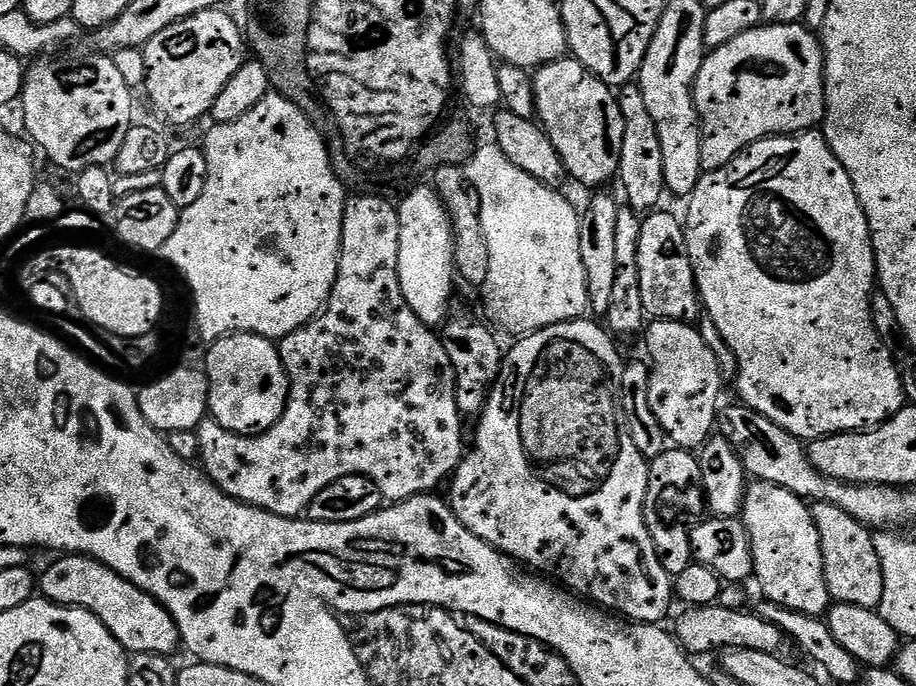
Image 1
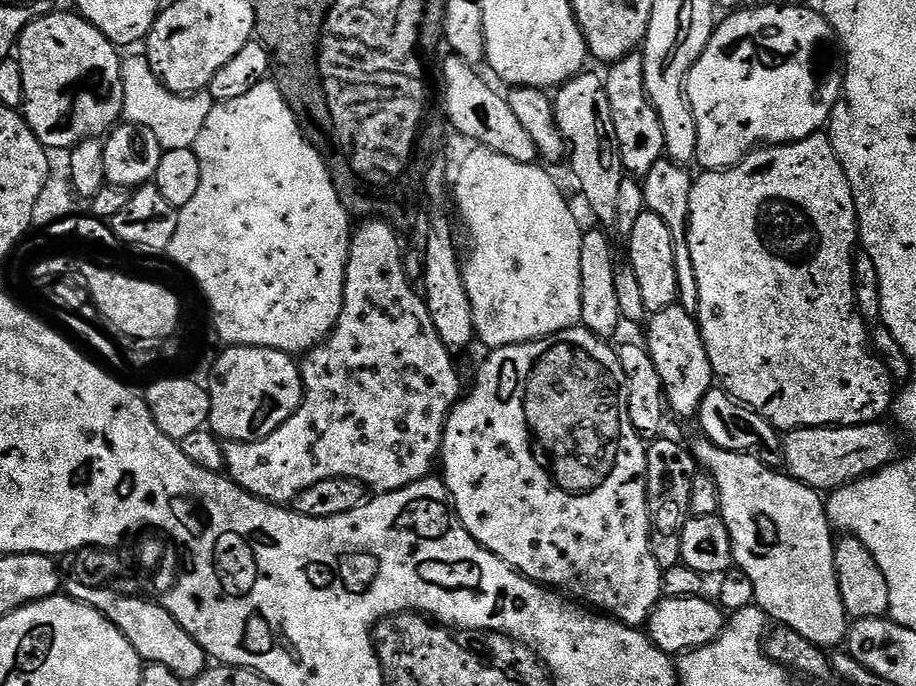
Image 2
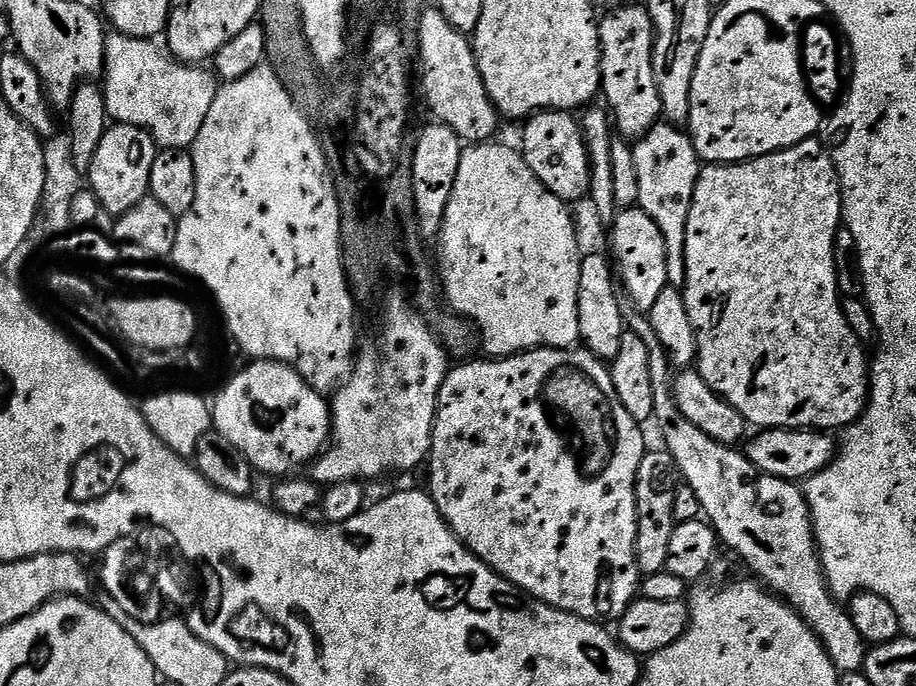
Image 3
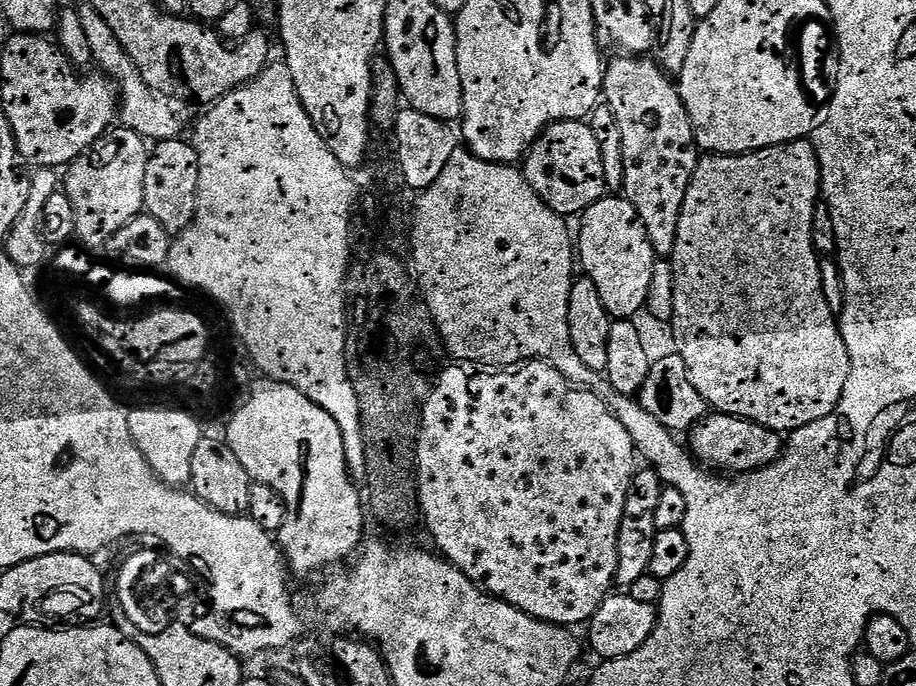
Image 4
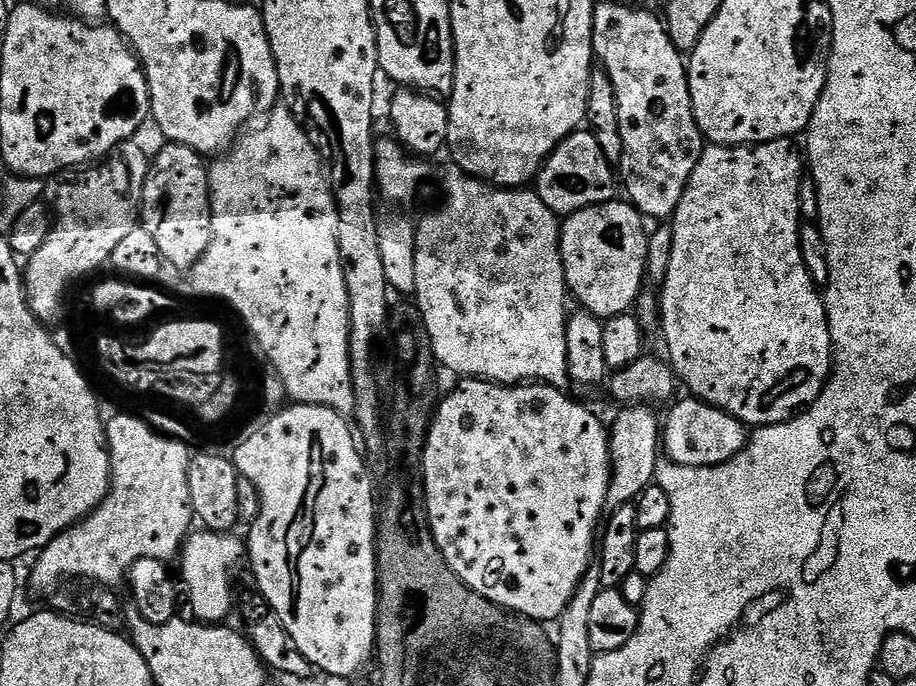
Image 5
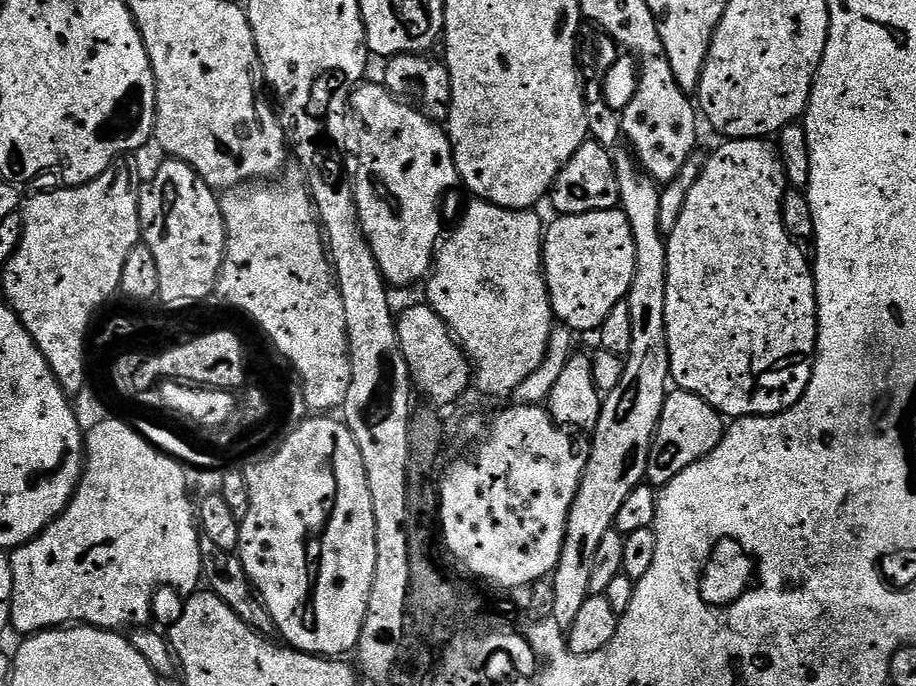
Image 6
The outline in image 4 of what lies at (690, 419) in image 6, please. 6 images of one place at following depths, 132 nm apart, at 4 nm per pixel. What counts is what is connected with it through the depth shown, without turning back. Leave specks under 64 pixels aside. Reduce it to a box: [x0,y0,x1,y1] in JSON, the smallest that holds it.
[690,412,786,474]

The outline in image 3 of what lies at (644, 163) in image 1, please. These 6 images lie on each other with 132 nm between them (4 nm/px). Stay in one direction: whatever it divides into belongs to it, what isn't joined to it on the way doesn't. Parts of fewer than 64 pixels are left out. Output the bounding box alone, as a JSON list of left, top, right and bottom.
[598,3,662,138]

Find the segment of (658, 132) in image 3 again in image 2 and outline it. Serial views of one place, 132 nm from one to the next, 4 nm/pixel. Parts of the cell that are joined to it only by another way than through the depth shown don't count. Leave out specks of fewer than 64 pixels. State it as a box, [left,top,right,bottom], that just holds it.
[642,158,699,313]

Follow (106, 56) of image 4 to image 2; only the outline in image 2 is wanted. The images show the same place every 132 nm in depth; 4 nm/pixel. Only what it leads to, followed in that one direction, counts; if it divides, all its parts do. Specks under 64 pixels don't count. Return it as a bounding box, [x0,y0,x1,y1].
[121,55,211,151]

